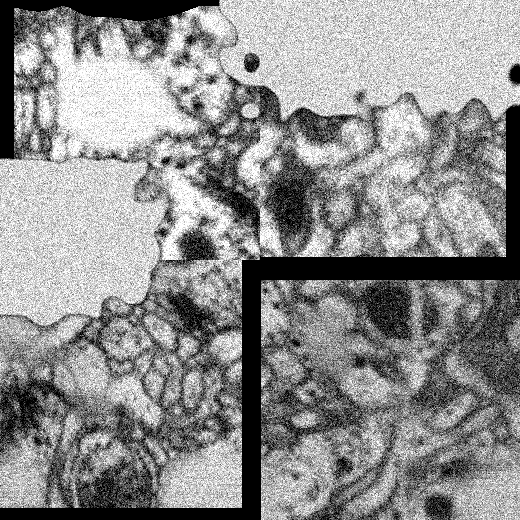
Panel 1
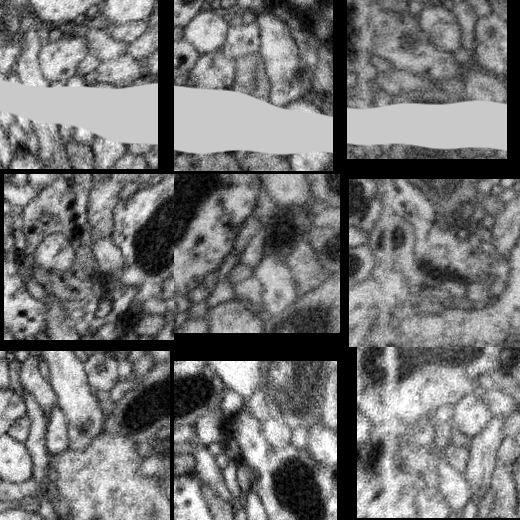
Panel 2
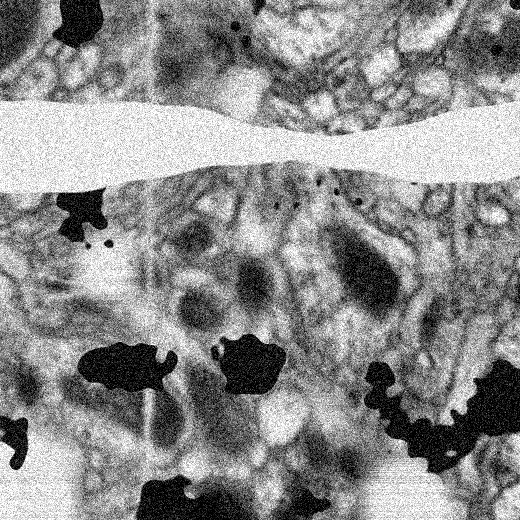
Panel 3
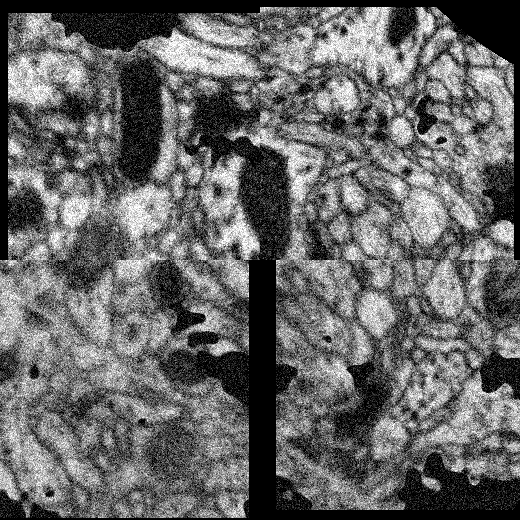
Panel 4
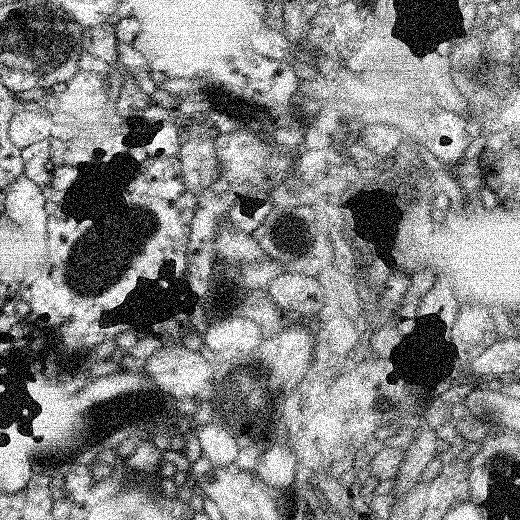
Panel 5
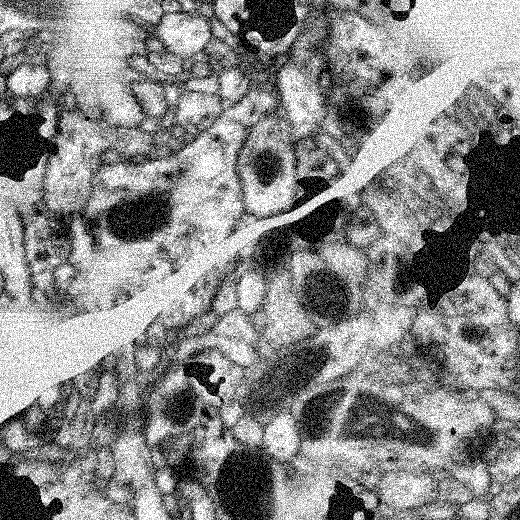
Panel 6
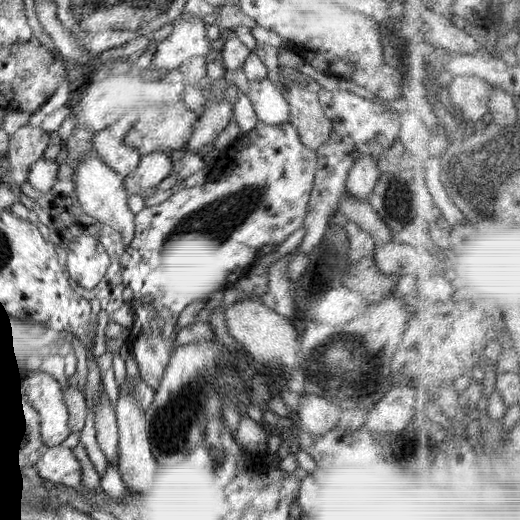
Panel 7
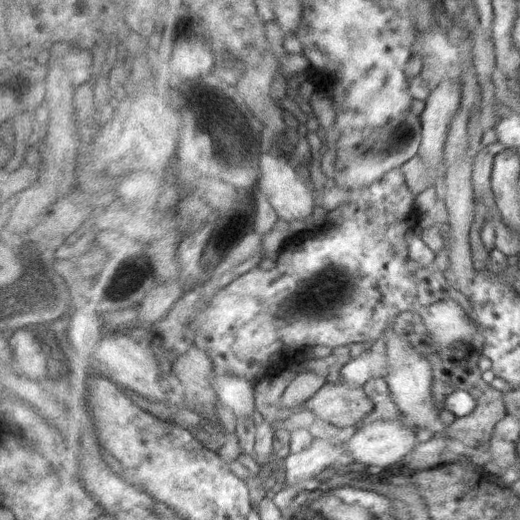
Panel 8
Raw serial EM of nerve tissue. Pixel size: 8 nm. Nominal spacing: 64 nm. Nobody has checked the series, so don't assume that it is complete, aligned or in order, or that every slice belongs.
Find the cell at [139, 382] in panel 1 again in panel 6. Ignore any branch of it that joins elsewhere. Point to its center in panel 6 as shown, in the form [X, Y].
[186, 35]

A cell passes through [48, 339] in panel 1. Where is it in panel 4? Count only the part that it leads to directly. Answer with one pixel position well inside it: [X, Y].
[310, 132]

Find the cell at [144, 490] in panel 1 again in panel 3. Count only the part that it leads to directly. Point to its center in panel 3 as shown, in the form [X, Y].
[431, 11]

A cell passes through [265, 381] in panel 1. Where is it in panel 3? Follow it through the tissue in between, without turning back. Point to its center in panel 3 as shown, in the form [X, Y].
[318, 106]

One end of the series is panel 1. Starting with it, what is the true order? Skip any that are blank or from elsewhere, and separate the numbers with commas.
1, 8, 7, 5, 4, 2, 3, 6

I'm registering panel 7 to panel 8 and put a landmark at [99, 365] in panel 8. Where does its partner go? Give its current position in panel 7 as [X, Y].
[397, 111]

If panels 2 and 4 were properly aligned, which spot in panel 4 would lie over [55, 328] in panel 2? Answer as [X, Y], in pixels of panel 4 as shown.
[270, 65]

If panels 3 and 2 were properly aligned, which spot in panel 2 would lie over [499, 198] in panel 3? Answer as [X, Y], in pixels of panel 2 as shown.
[15, 145]

